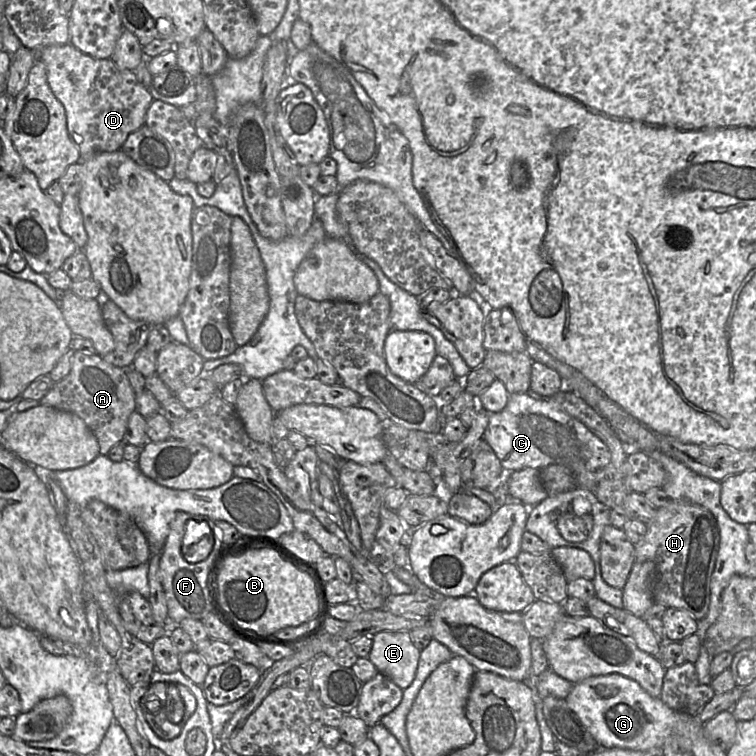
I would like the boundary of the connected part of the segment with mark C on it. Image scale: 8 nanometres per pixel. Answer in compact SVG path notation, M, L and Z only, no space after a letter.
M532 393L509 394L506 406L489 414L483 439L491 446L504 471L526 467L542 469L551 464L569 468L572 474L595 471L611 460L607 445L582 422Z

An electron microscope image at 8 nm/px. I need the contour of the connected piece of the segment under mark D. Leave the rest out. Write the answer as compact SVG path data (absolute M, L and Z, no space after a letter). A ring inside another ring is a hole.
M72 44L48 45L36 50L37 60L44 63L48 84L66 112L67 129L82 158L97 153L114 152L122 148L128 136L145 125L147 111L154 101L152 94L137 80L134 71L121 69L109 59L95 59Z

